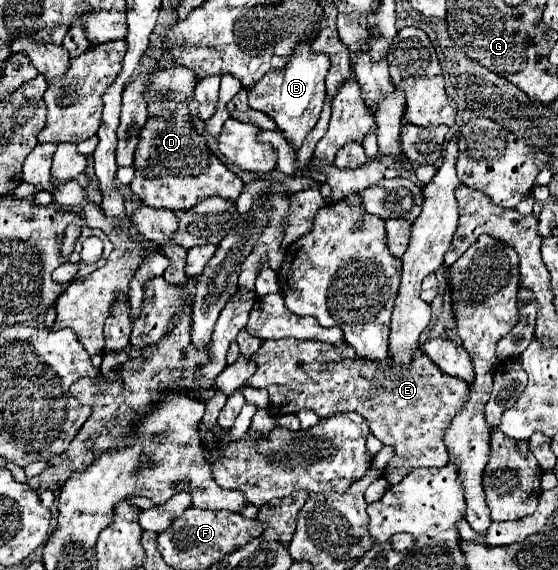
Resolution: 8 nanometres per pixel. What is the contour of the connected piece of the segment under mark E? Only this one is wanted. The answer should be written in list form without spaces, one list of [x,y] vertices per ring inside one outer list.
[[[265,340],[253,354],[253,360],[257,362],[257,372],[247,380],[247,386],[265,388],[269,392],[269,412],[273,416],[295,414],[303,408],[313,410],[319,418],[339,412],[361,414],[367,420],[371,432],[383,444],[391,444],[395,448],[393,458],[383,470],[383,476],[389,480],[389,484],[399,484],[415,468],[441,468],[449,462],[449,454],[443,444],[443,432],[455,412],[465,404],[469,386],[463,380],[441,372],[431,360],[427,360],[427,356],[423,356],[421,350],[407,368],[391,368],[391,362],[375,366],[369,360],[359,358],[347,344],[343,344],[343,348],[327,348],[327,344],[311,344],[311,340]]]

